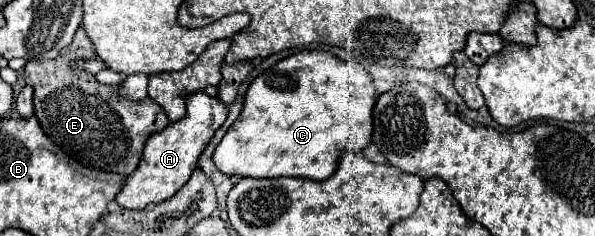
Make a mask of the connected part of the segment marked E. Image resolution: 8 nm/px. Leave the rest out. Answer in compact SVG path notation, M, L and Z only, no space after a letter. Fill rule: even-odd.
M80 26L72 44L62 50L56 60L30 60L26 64L26 84L34 88L36 118L46 136L80 164L130 176L140 162L148 136L164 130L170 124L170 118L152 98L144 98L142 102L116 98L116 94L112 94L116 86L100 84L96 76L70 66L74 60L88 60L92 56L96 56L96 52Z

